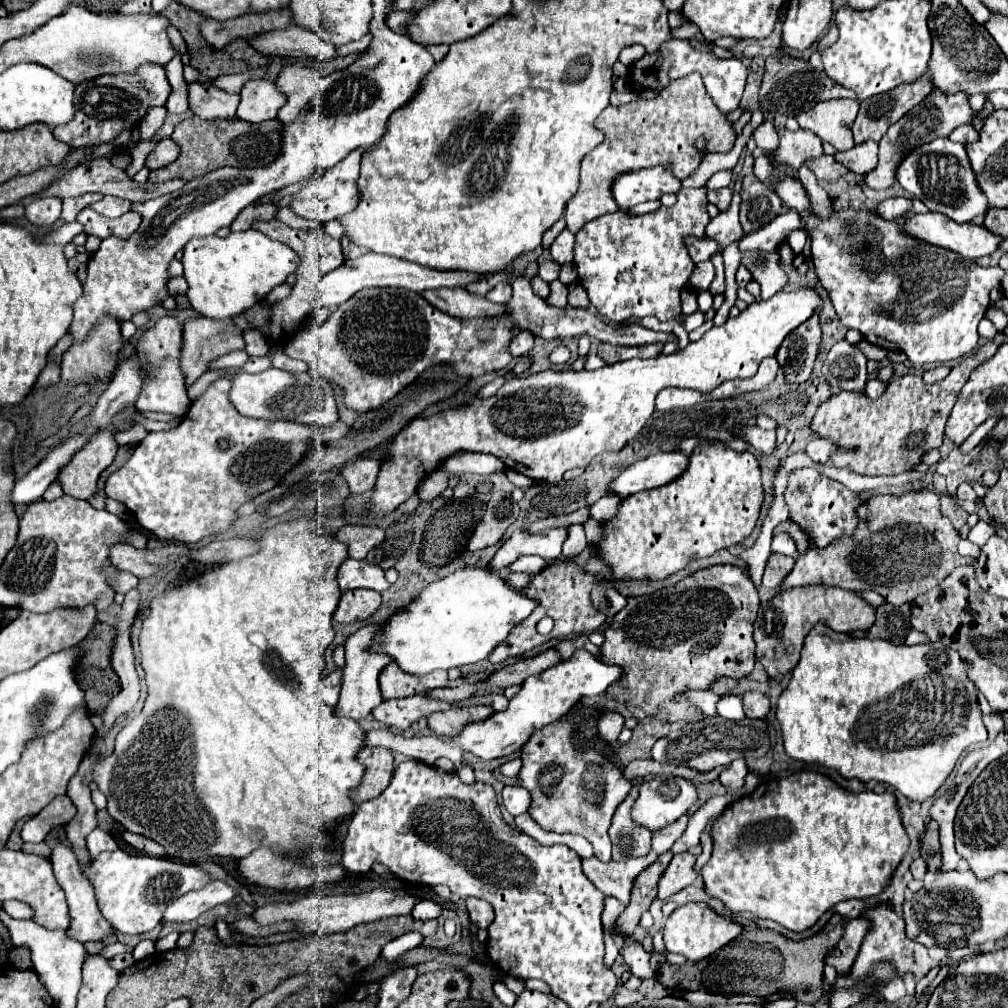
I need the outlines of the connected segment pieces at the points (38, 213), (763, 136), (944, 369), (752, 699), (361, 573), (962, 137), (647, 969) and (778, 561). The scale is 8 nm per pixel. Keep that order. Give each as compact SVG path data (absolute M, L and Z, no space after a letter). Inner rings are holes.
M37 198L25 206L25 218L35 226L51 226L61 216L59 198Z
M765 120L765 122L753 132L753 136L755 136L757 146L763 148L763 150L771 150L771 148L769 148L769 142L779 142L777 128L775 128L775 124L773 124L771 120Z
M935 366L935 368L931 368L931 370L925 370L923 372L923 380L927 382L927 384L933 384L933 382L939 382L939 380L943 380L947 374L949 374L949 366Z
M761 692L743 694L743 706L745 706L745 716L747 718L765 718L767 712L771 710L769 698Z
M347 558L337 572L337 584L341 592L353 588L369 588L375 592L385 592L391 584L385 580L385 572L377 564L369 564L365 560Z
M959 126L951 132L949 136L953 142L961 142L961 144L971 144L979 140L979 132L973 126Z
M621 938L621 958L629 966L629 972L641 980L651 978L651 952L647 952L639 942L629 938Z
M771 554L769 562L767 562L767 568L765 568L765 574L763 574L763 580L761 580L763 588L769 588L769 590L781 588L783 580L793 570L793 564L795 564L795 558L791 558L791 556Z

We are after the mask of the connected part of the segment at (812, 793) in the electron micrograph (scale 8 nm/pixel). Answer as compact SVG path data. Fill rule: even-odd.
M813 770L759 784L749 796L727 806L711 836L715 840L713 854L701 868L707 894L723 900L731 912L749 912L793 932L811 928L841 900L865 900L883 892L909 850L909 836L901 824L893 792L877 794L867 790L853 794Z

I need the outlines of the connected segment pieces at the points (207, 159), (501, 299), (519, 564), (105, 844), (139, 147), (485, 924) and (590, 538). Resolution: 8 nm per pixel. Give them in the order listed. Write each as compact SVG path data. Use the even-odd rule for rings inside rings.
M187 118L175 126L171 138L181 146L181 158L165 168L151 170L149 182L167 182L173 178L193 180L205 176L207 172L221 168L221 166L269 166L279 158L281 152L281 130L283 124L279 120L267 120L261 124L249 124L239 118L233 120L201 120L201 118Z
M499 282L495 288L491 288L487 294L487 300L489 302L495 302L495 304L505 304L509 302L511 298L511 286L507 282Z
M537 555L519 556L515 562L509 564L511 572L521 572L529 575L539 573L545 567L545 560Z
M95 828L89 836L87 836L87 848L91 858L95 858L99 852L103 850L115 850L117 842L113 840L113 836L109 832L103 832L101 828Z
M140 141L136 144L136 147L131 150L132 163L126 171L130 178L135 176L137 170L141 170L141 168L144 167L147 156L157 144L158 142L154 141Z
M467 898L467 910L469 918L477 928L489 928L493 922L493 906L489 902L483 902L479 898Z
M587 520L585 524L583 524L583 528L585 528L585 536L587 536L587 542L589 542L589 546L597 546L603 538L603 530L601 530L601 524L599 522L595 522L595 520Z

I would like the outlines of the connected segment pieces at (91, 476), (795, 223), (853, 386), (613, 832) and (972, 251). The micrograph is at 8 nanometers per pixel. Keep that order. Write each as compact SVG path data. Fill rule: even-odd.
M111 430L99 432L99 434L97 434L83 450L79 450L79 452L71 458L71 462L61 470L61 474L59 474L59 484L61 484L63 492L65 492L67 496L77 498L77 500L89 500L89 498L93 498L95 492L97 492L97 480L99 480L101 472L113 462L115 454L117 454L117 442L113 440L113 432L111 432Z
M785 210L783 214L775 216L767 226L761 226L759 230L753 230L751 234L745 234L739 240L741 254L745 252L773 252L777 246L787 240L789 232L801 228L799 226L799 214L795 210Z
M847 340L837 342L825 362L823 362L823 376L825 380L839 388L849 392L865 392L867 384L867 360L865 356Z
M633 786L627 798L617 806L609 836L613 842L613 858L623 860L631 856L643 856L651 848L651 832L639 824L633 824L629 818L629 812L633 808L633 802L639 796L639 786Z
M927 212L927 214L909 214L907 218L907 224L905 224L905 230L907 234L923 240L923 242L931 242L935 246L941 246L941 248L947 248L947 250L953 250L969 260L977 260L977 258L983 258L983 256L989 256L993 254L999 244L1001 244L1001 236L987 230L985 226L975 226L975 224L957 224L955 220L947 218L945 214L939 214L939 212Z

